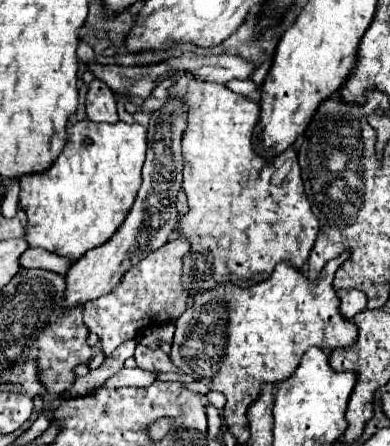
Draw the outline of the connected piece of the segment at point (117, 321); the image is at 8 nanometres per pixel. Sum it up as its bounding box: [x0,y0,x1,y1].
[84,237,190,357]

